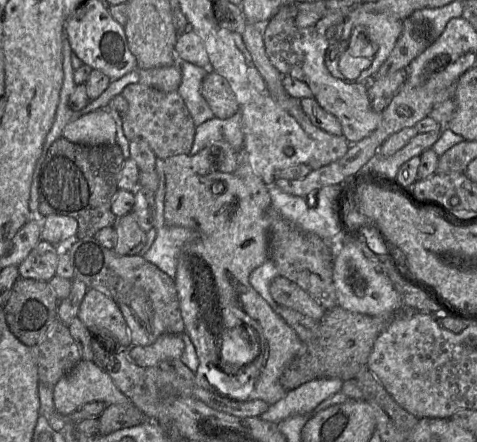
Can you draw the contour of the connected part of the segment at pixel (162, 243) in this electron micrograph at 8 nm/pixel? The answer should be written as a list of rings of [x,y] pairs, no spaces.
[[[156,157],[156,168],[159,185],[155,192],[156,236],[150,249],[143,258],[155,265],[171,279],[176,276],[177,262],[181,249],[194,239],[197,233],[189,228],[168,226],[164,220],[165,173],[164,160]]]

